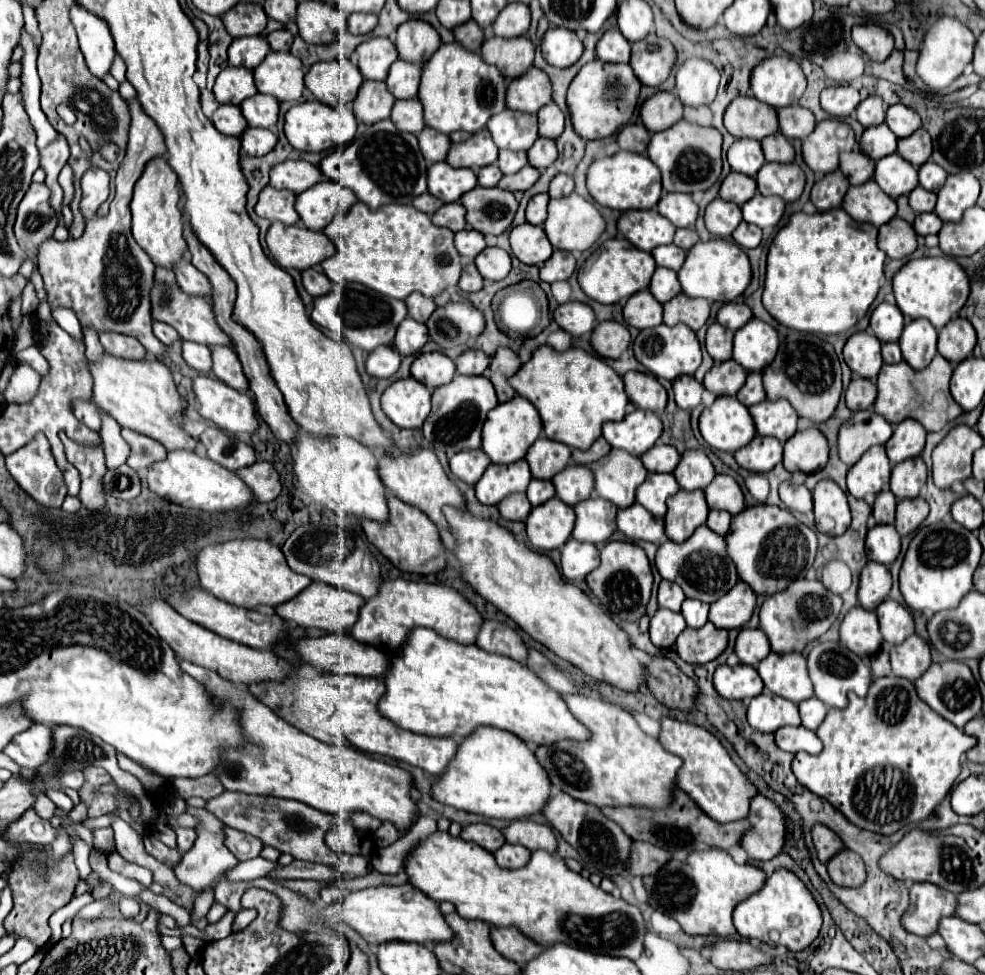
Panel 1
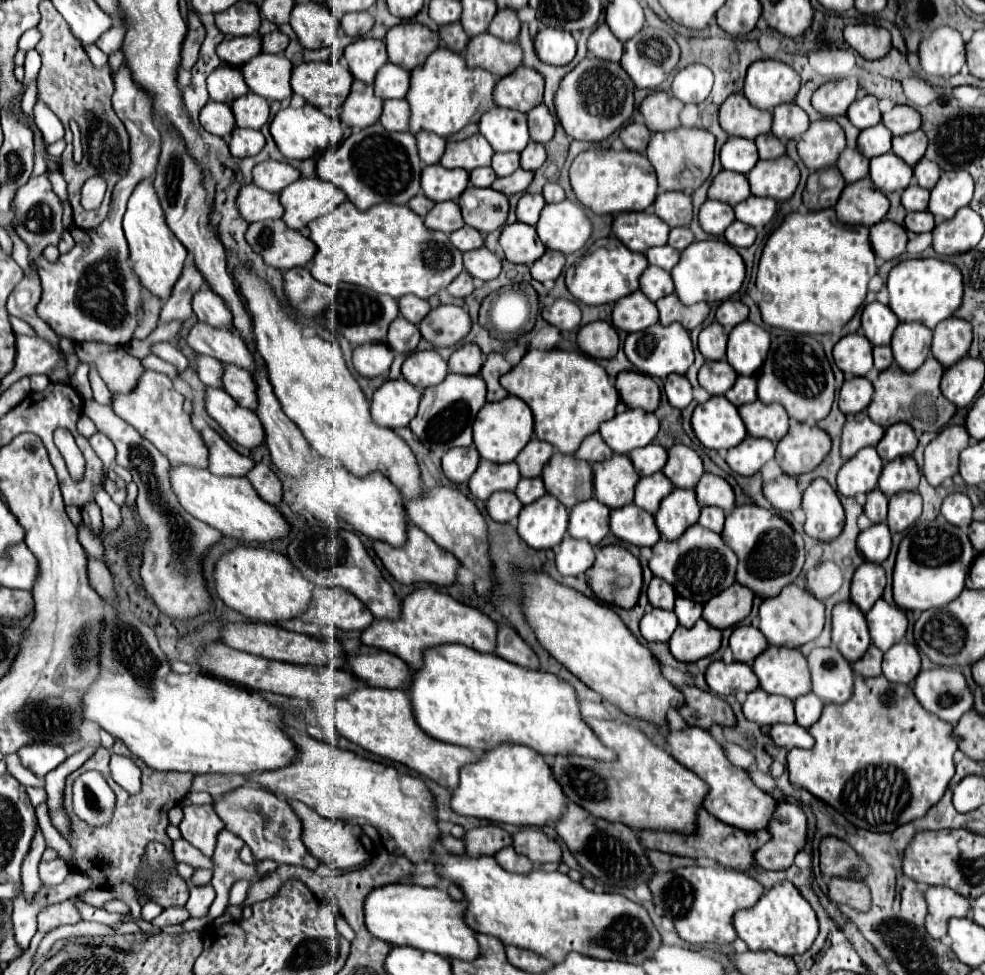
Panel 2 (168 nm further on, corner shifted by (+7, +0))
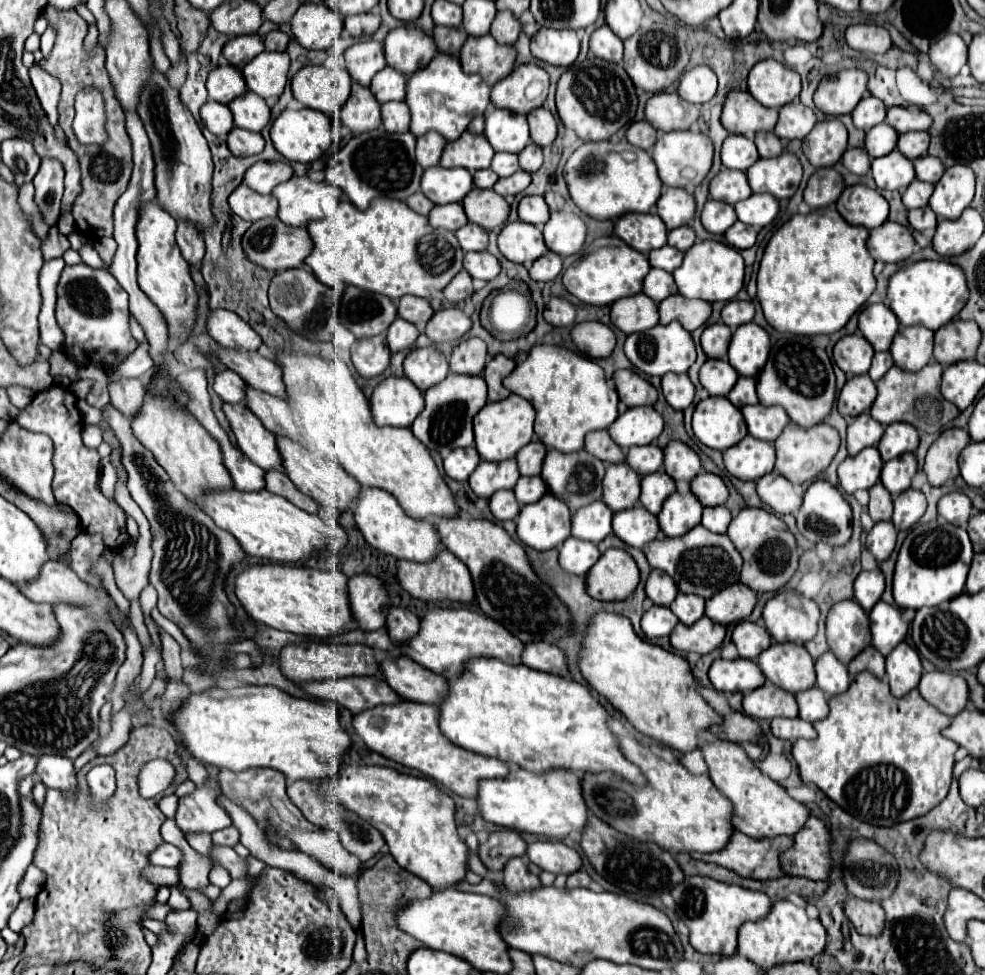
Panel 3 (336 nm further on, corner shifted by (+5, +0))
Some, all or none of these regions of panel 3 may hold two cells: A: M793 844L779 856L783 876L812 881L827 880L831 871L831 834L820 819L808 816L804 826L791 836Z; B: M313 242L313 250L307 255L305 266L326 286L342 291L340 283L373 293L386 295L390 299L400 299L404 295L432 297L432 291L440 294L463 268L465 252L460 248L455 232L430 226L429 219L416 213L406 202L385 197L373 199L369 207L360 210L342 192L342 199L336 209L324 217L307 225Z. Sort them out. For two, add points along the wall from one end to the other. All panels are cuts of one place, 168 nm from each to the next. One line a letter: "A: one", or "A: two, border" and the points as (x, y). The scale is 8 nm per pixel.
A: one
B: one

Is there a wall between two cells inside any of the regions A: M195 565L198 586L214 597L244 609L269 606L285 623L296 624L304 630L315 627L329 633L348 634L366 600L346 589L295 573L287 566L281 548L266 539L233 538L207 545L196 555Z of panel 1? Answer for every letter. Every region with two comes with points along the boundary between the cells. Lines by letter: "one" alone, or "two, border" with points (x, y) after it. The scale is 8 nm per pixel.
A: two, border (312, 581), (292, 598), (273, 607)

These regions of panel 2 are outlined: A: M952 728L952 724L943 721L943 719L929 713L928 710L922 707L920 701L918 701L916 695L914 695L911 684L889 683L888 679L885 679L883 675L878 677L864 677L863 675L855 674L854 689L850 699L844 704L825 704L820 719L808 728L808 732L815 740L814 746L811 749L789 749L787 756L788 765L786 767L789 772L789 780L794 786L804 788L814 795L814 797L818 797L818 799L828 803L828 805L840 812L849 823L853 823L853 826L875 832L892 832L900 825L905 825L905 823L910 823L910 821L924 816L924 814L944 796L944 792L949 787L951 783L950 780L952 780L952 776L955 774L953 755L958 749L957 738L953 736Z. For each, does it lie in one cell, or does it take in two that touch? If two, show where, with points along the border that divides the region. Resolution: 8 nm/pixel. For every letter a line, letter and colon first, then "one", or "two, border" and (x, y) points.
A: one

